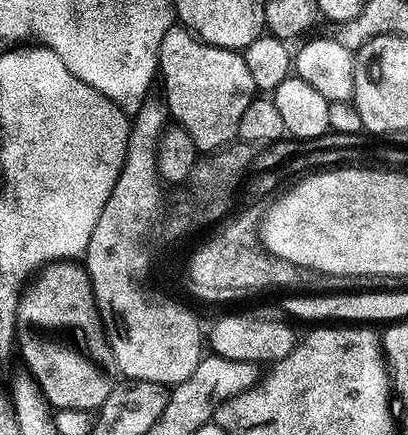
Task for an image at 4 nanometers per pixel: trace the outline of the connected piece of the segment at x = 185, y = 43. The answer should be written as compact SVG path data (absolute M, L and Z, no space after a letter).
M175 25L160 41L158 70L166 85L164 98L170 119L190 134L199 152L217 152L237 136L240 117L256 97L252 73L248 73L241 53L206 43L185 26Z

